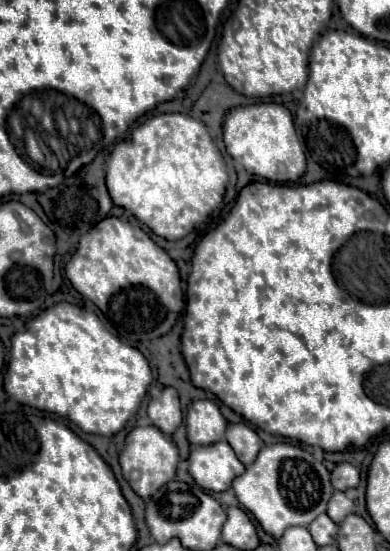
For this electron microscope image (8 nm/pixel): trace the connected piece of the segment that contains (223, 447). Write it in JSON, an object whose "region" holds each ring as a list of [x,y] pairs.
{"region":[[[225,440],[211,446],[191,446],[189,474],[205,490],[223,492],[231,488],[233,478],[243,474],[243,470],[245,466]]]}

